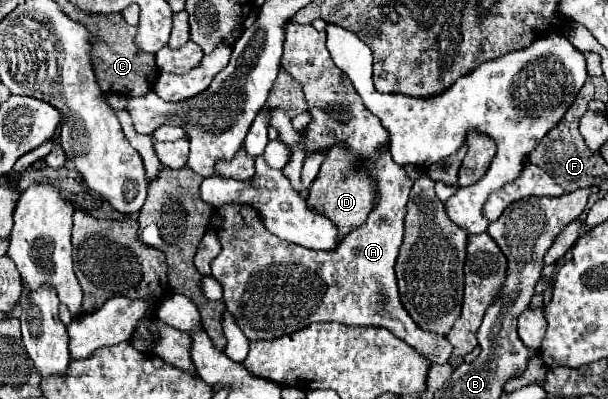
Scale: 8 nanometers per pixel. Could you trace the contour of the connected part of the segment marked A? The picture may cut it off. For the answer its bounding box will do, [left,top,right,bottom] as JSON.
[211,23,453,365]

